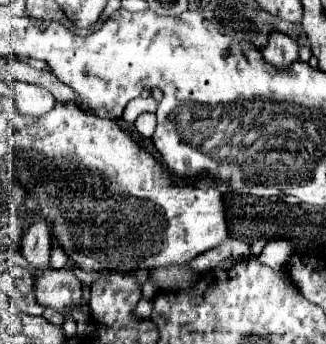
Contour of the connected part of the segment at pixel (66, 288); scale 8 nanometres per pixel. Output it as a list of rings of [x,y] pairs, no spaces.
[[[48,268],[40,278],[34,276],[36,300],[42,306],[62,310],[64,306],[80,306],[88,312],[88,306],[82,302],[82,284],[70,270]]]

